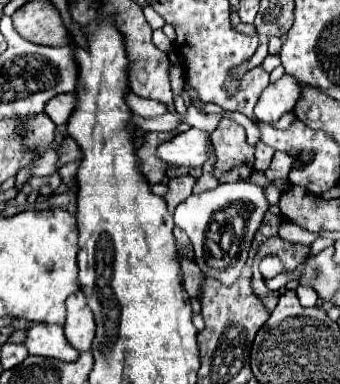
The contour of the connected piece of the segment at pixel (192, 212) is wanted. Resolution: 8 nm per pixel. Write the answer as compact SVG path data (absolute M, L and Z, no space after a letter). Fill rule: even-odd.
M236 179L234 183L220 183L216 189L210 189L210 191L204 191L204 193L198 193L198 195L190 195L186 201L182 201L178 207L176 207L176 213L174 213L174 223L186 231L186 235L190 237L192 241L192 247L194 247L194 255L196 255L196 263L200 265L200 269L208 275L208 277L214 277L218 279L222 285L234 285L242 273L242 267L246 265L246 259L248 259L248 251L252 247L252 241L262 225L262 219L264 219L264 213L268 211L268 199L264 195L264 187L260 187L258 183L250 181L250 179ZM230 205L236 205L238 207L238 215L234 217L234 243L242 243L240 247L240 255L238 255L238 267L228 267L226 271L216 271L216 269L210 269L206 265L206 249L204 249L204 241L206 241L206 231L210 227L210 223L214 221L214 215L218 211L224 211L226 207Z

